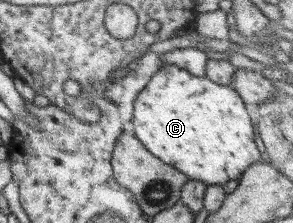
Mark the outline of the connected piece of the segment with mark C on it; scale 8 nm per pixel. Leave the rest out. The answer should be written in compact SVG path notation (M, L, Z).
M167 64L152 74L146 86L136 94L131 114L132 136L142 142L144 148L154 156L186 174L188 179L198 180L206 187L223 185L228 180L237 180L244 169L260 158L254 143L252 123L244 108L245 102L229 86L216 84L205 76L194 76L175 65Z

